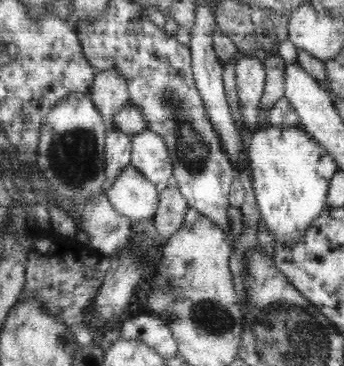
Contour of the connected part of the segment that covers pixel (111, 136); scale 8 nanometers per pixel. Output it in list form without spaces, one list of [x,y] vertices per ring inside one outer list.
[[[108,126],[105,143],[105,189],[108,190],[121,173],[121,170],[130,163],[132,136],[121,130]]]

